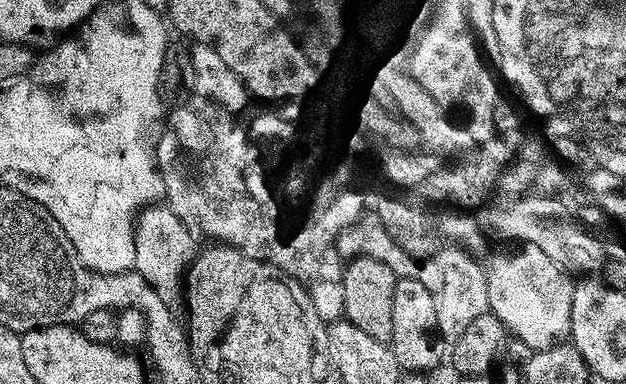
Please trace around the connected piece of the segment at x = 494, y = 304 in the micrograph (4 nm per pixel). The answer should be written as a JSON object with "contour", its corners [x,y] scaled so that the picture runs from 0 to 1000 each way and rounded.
{"contour":[[[847,630],[815,633],[810,648],[796,648],[783,672],[775,672],[773,698],[780,737],[781,813],[796,823],[808,844],[810,859],[821,867],[842,898],[842,911],[858,914],[896,898],[909,880],[914,841],[914,768],[917,766],[919,724],[896,690],[888,688],[863,643]]]}

